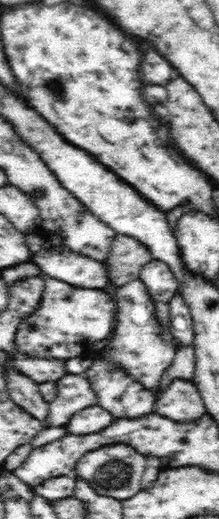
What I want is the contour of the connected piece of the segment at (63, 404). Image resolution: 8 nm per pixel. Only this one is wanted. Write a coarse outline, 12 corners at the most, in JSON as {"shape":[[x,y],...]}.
{"shape":[[84,375],[57,381],[59,393],[44,419],[67,425],[77,411],[98,404]]}

